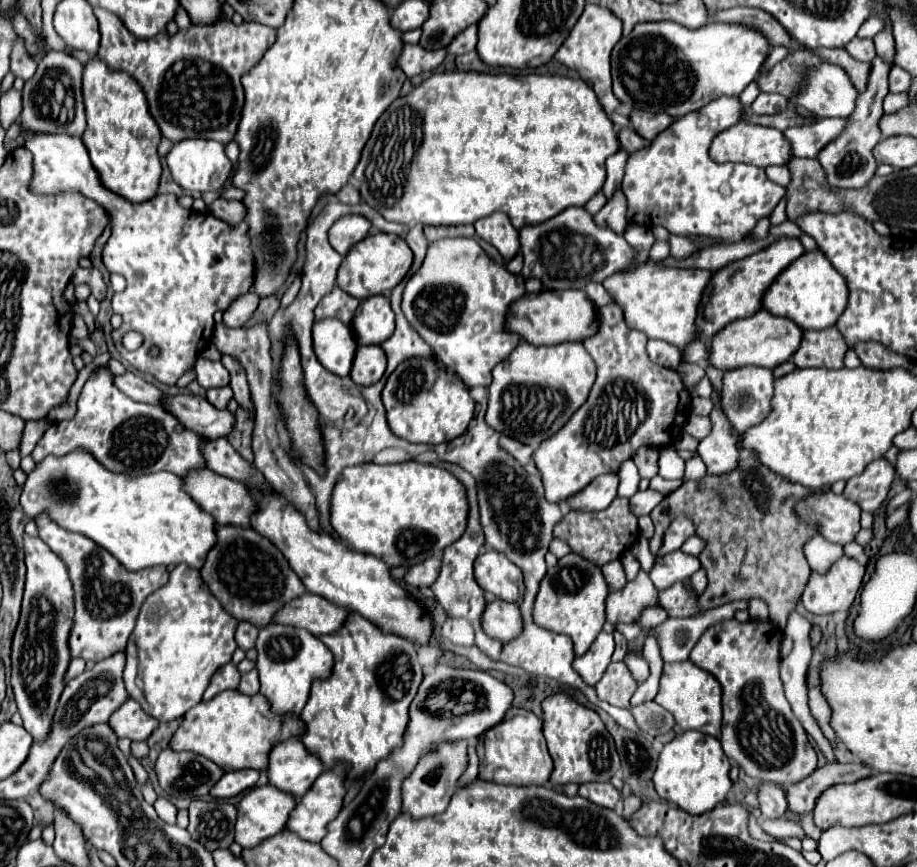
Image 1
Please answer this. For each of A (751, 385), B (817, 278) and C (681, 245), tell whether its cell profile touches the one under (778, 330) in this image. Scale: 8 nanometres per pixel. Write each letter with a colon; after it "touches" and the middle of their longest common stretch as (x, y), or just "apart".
A: touches (749, 365)
B: touches (784, 317)
C: apart

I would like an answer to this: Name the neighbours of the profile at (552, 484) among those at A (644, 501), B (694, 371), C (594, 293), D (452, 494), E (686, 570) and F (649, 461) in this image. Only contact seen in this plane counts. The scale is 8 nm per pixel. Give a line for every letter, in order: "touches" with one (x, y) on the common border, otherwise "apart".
A: apart
B: touches (682, 381)
C: touches (605, 305)
D: apart
E: apart
F: touches (642, 446)

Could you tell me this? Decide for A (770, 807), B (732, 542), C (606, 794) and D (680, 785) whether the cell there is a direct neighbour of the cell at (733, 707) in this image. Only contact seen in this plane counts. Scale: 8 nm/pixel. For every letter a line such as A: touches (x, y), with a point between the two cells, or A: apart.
A: touches (773, 783)
B: touches (774, 626)
C: apart
D: touches (724, 751)

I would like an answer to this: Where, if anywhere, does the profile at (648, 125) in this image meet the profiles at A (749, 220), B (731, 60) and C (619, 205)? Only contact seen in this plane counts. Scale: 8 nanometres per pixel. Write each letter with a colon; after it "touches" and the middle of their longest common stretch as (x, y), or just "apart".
A: touches (662, 130)
B: touches (654, 112)
C: apart

